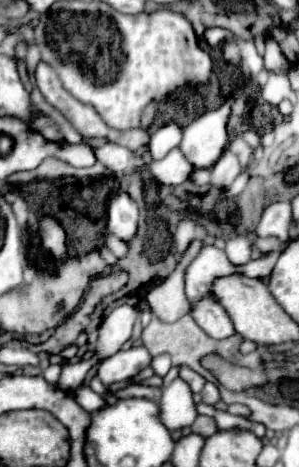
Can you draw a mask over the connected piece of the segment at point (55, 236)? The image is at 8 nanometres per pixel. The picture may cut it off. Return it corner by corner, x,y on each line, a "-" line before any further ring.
40,215
38,217
38,237
40,245
54,257
54,259
66,259
68,249
66,249
66,231
60,225
58,219
50,215

